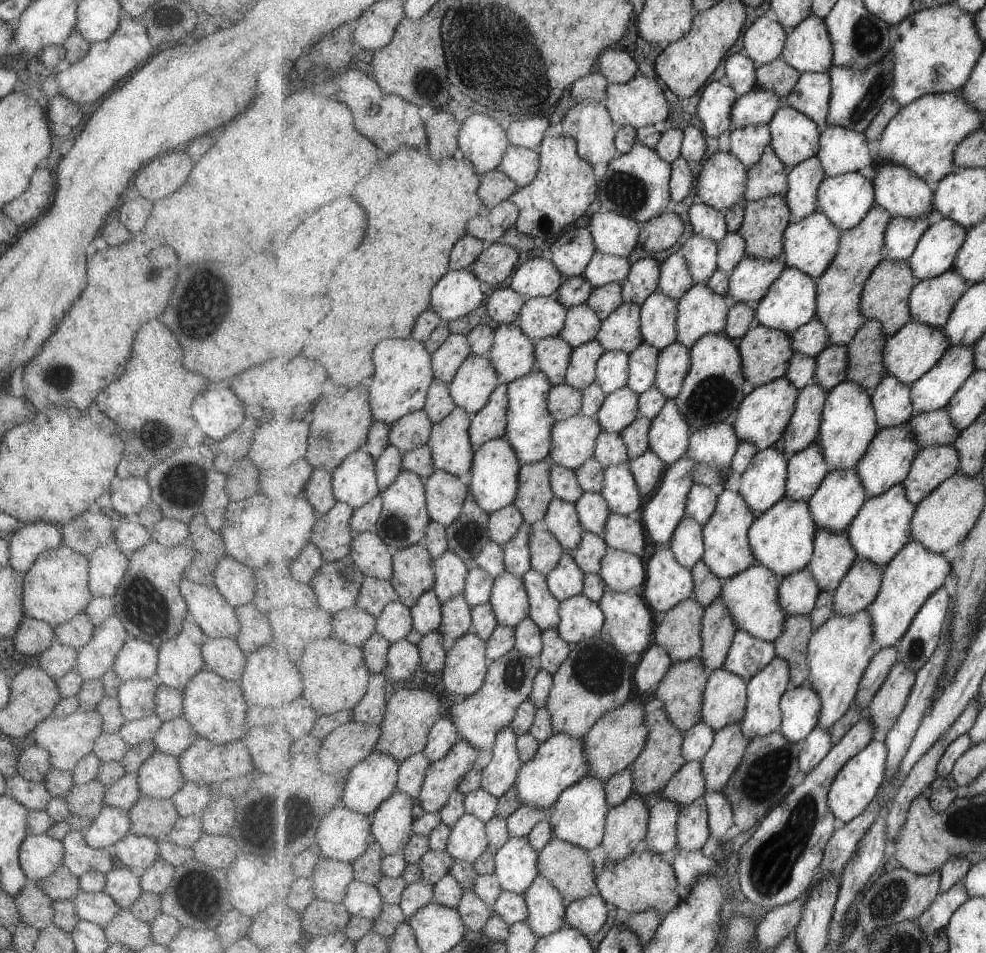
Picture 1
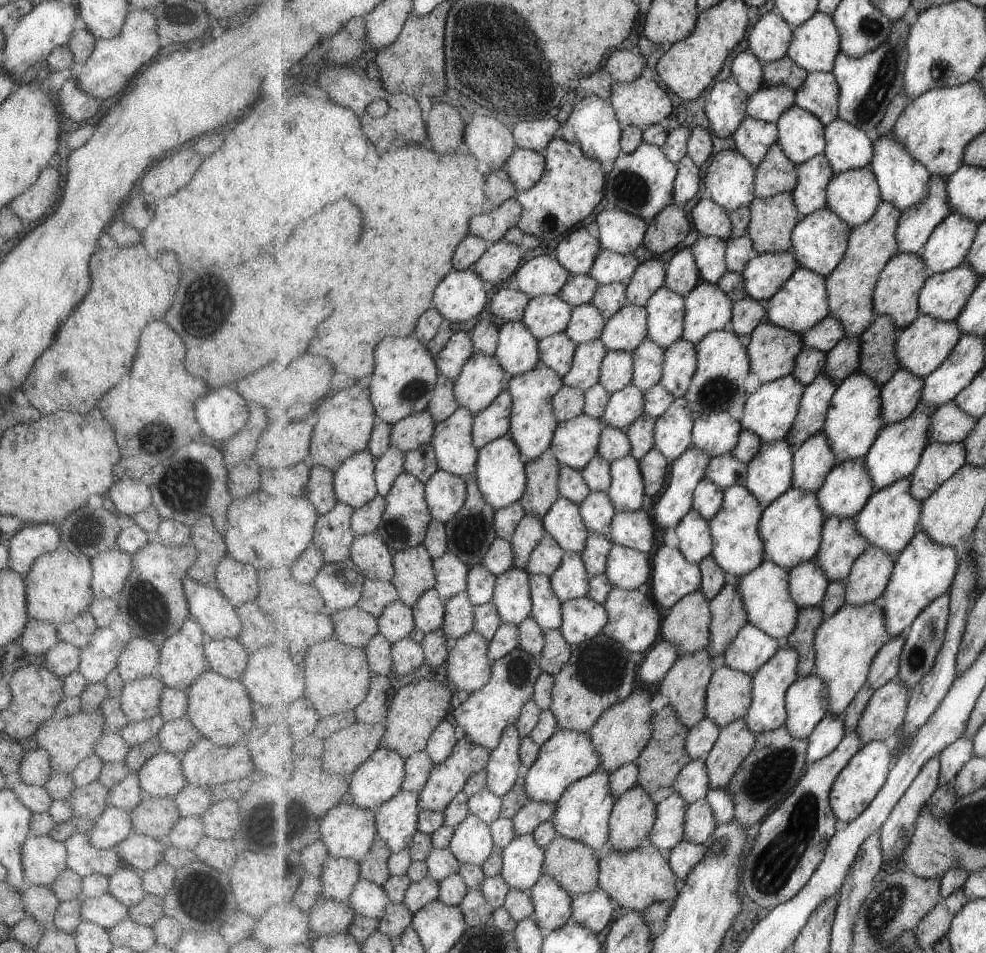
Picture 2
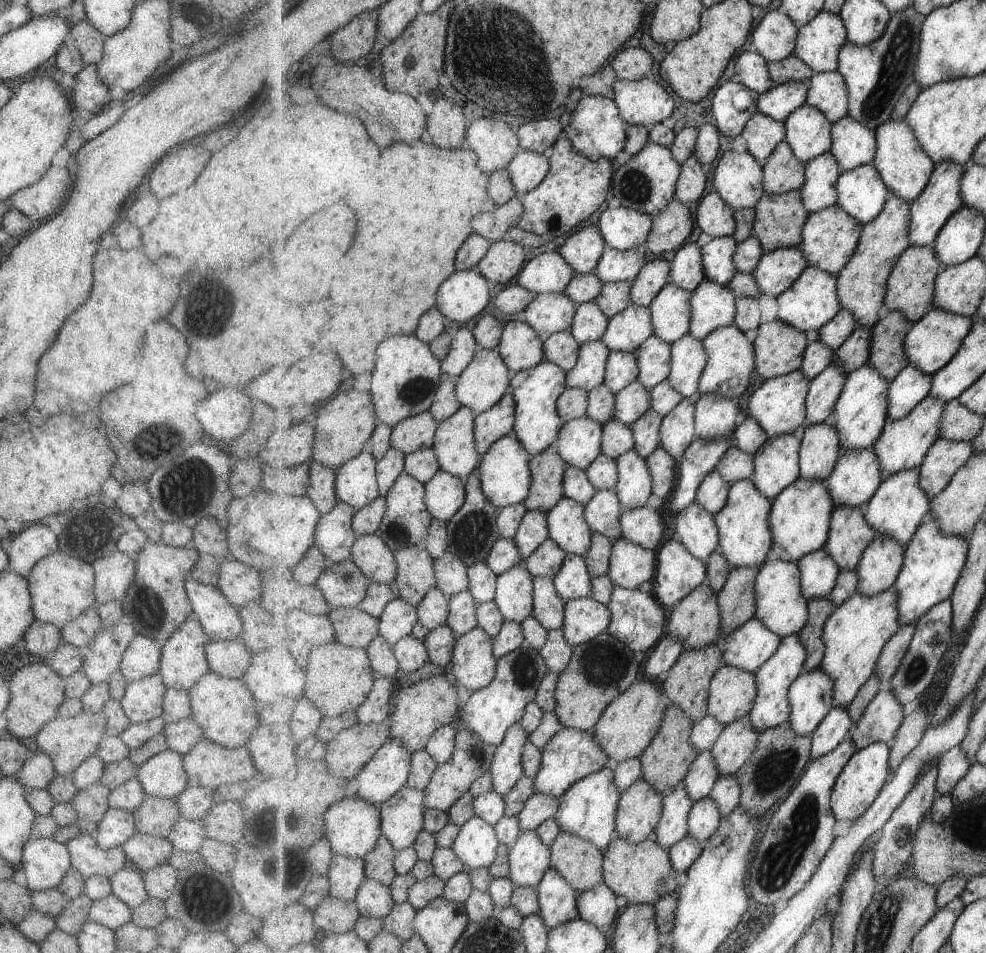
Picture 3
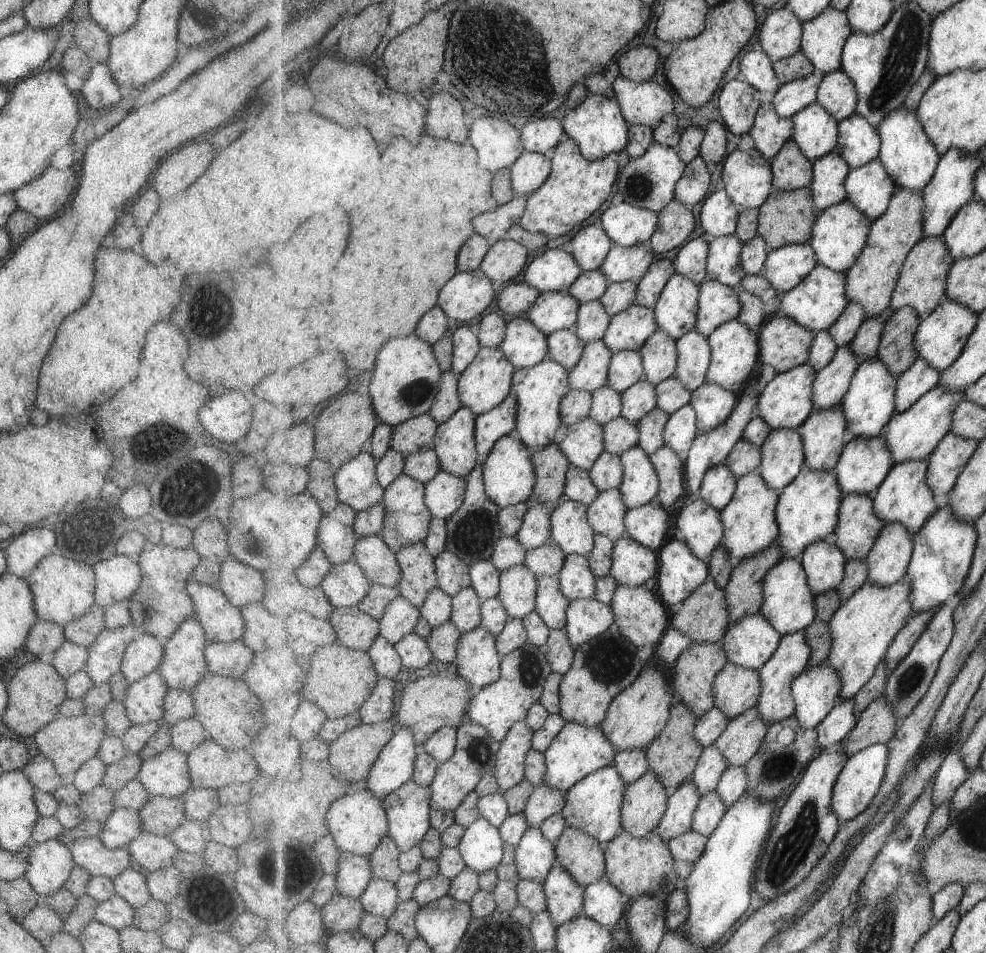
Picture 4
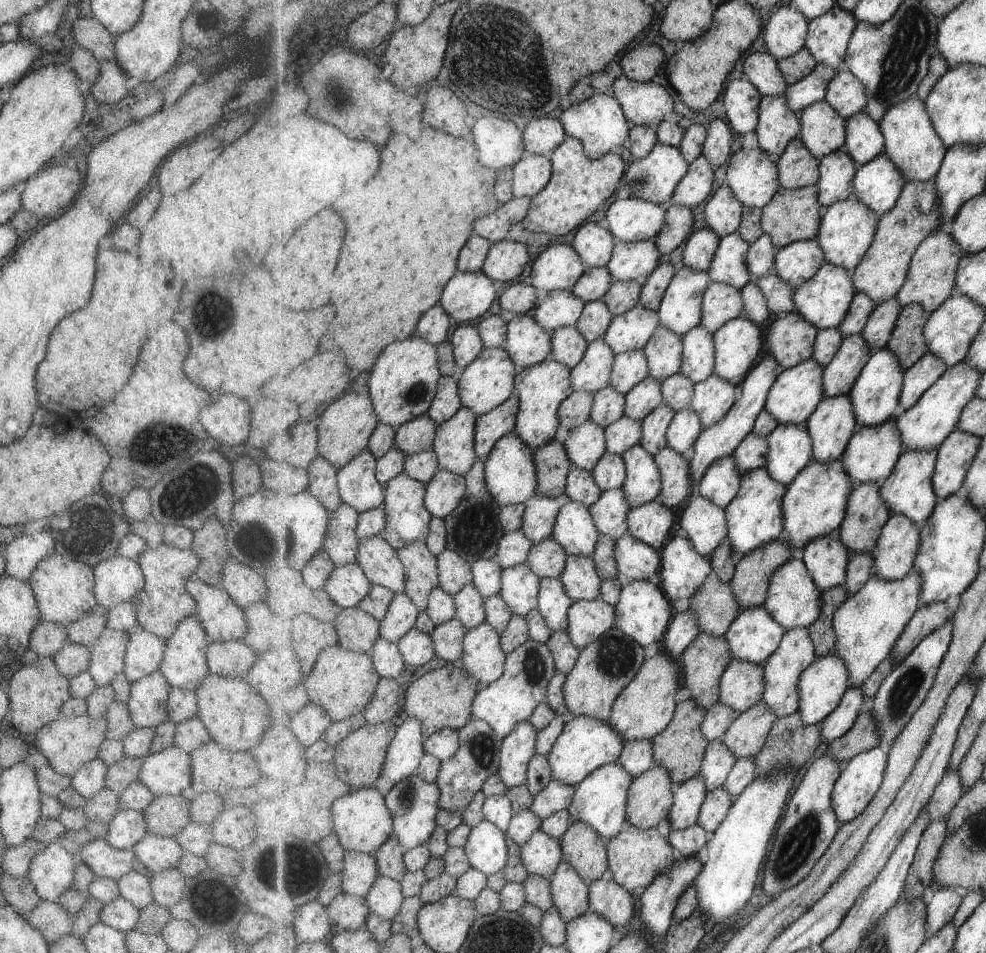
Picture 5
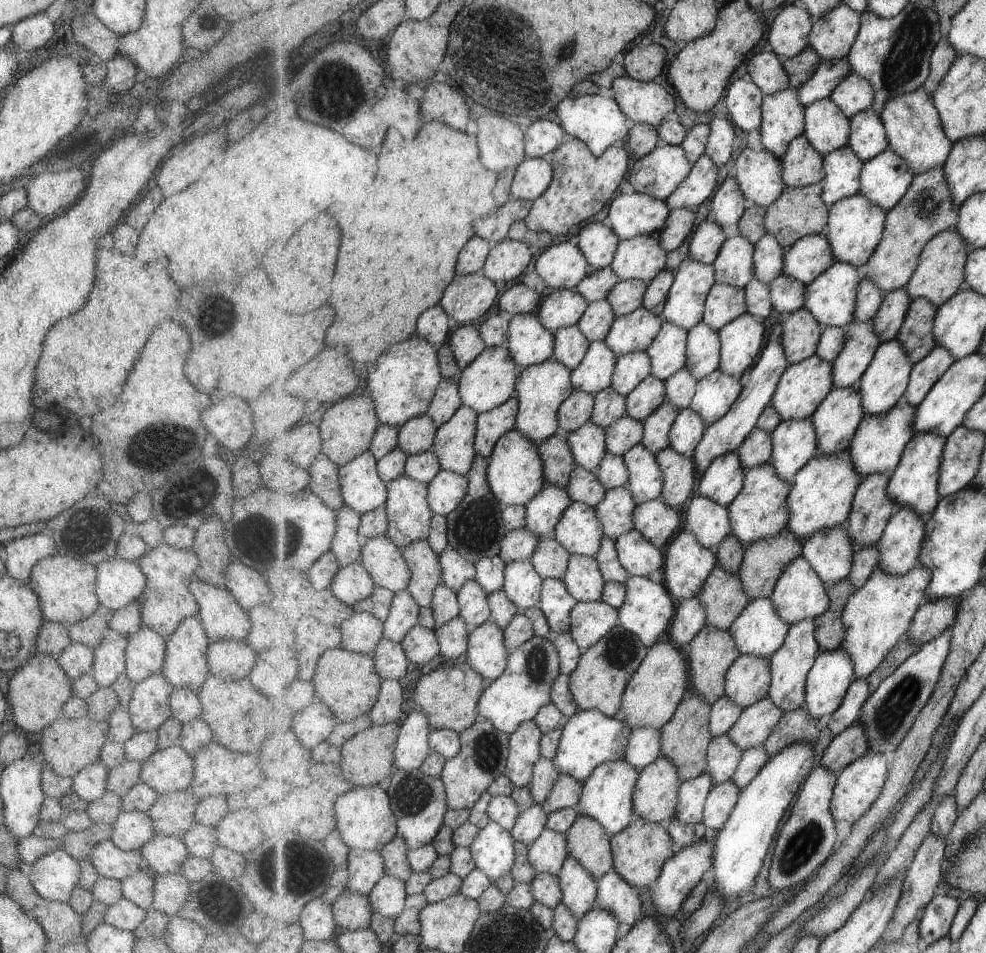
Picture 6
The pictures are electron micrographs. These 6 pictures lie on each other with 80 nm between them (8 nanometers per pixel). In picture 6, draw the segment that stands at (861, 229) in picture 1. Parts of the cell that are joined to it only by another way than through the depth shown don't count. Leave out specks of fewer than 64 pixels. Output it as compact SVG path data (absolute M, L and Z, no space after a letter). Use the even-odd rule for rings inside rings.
M944 166L935 167L928 171L915 175L912 187L905 194L901 202L896 207L888 210L886 218L886 229L883 240L869 259L869 262L862 269L865 277L871 277L887 294L896 291L898 288L907 286L913 278L919 266L922 252L926 244L934 237L947 229L955 229L960 219L959 207L954 203L954 194Z

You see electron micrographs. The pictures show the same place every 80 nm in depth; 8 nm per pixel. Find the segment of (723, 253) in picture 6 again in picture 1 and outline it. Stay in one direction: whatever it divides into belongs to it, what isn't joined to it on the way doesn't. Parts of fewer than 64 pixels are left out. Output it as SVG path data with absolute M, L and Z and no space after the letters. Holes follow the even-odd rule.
M694 235L679 249L690 264L690 271L696 284L706 283L712 279L718 269L718 242L709 237Z

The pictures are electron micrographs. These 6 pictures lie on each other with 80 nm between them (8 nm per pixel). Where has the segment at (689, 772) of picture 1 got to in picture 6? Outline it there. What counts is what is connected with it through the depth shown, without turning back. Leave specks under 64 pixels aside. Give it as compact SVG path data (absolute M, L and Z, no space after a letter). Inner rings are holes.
M729 733L717 735L708 750L708 771L717 783L733 779L740 765L744 750Z

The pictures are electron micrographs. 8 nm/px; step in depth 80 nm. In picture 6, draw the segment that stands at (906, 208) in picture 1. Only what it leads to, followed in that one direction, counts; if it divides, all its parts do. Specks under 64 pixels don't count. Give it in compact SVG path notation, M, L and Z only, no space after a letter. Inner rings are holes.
M924 86L915 92L889 100L880 115L888 132L890 148L910 164L915 174L944 166L955 143L947 136L933 95Z

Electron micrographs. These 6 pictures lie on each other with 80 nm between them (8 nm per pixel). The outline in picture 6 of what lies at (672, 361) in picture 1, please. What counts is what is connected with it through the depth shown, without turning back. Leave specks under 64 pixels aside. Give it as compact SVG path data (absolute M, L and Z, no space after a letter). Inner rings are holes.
M704 322L688 332L688 363L686 368L698 380L712 375L720 368L722 361L722 340L720 331Z

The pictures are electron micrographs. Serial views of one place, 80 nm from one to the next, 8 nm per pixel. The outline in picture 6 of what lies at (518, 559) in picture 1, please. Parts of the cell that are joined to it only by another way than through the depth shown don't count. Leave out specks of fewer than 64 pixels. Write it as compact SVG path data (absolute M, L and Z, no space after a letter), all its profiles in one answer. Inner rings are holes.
M548 484L526 504L527 524L539 538L556 530L565 511L574 503L567 487Z

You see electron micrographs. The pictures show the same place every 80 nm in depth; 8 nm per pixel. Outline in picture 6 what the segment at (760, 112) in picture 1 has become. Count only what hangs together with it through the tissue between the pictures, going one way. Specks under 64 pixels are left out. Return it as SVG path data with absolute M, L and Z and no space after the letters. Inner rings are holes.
M822 59L817 72L798 90L802 105L808 107L818 100L831 97L833 91L853 72L847 59Z

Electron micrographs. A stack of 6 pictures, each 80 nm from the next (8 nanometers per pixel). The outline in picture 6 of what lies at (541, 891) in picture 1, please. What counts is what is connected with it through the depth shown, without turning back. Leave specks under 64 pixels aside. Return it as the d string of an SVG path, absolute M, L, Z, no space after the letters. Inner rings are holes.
M569 855L558 877L564 892L563 903L576 917L580 918L596 907L599 879L580 860Z

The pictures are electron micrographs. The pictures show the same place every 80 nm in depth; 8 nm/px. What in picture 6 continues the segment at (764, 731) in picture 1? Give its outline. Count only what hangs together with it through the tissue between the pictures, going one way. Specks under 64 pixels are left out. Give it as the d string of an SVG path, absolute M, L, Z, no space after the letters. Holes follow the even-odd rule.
M805 619L790 627L783 646L769 658L772 668L772 687L769 697L785 713L805 704L808 674L822 651L823 648L816 637L816 619Z

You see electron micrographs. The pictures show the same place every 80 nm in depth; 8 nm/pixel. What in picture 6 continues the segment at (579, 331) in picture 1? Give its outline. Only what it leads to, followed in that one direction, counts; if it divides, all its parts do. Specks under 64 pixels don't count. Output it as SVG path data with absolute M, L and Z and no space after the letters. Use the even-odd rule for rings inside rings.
M608 299L590 302L578 327L593 341L605 341L616 321L616 313Z

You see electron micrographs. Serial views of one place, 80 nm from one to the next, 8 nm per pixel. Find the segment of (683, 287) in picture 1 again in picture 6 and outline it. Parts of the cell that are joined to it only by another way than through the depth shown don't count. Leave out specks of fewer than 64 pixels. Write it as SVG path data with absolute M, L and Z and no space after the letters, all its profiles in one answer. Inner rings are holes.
M704 220L697 227L697 232L694 232L693 240L689 245L689 258L713 265L727 239L727 229L721 224L716 220L713 222Z

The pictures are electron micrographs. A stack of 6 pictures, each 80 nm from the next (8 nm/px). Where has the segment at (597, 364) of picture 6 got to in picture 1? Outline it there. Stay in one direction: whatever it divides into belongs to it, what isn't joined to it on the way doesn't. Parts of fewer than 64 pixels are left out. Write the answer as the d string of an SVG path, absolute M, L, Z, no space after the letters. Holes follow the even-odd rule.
M597 339L574 348L572 363L569 365L565 383L584 390L596 382L596 366L605 354L604 345Z

